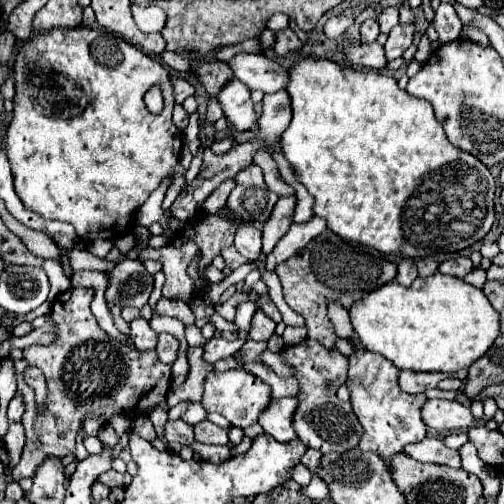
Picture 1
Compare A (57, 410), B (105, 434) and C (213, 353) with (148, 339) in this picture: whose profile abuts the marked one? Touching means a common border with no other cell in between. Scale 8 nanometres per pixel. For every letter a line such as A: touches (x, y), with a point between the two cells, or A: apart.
A: touches (142, 350)
B: apart
C: apart

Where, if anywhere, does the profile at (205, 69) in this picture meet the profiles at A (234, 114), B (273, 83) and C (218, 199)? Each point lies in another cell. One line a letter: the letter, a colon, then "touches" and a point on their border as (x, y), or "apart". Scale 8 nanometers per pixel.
A: touches (224, 85)
B: touches (231, 69)
C: apart

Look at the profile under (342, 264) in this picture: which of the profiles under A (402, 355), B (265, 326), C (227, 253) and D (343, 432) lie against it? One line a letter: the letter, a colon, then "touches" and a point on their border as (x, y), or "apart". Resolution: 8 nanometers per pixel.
A: touches (370, 292)
B: apart
C: apart
D: touches (320, 344)

